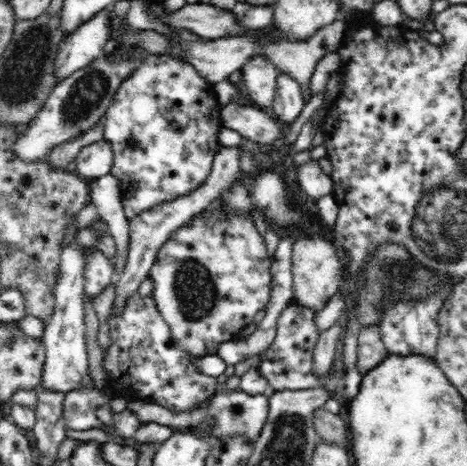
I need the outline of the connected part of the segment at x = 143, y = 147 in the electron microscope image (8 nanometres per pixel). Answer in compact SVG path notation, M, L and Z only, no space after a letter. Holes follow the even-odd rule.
M165 54L147 55L142 62L142 65L121 82L119 90L114 95L113 102L106 111L105 123L103 125L103 138L111 144L111 150L113 150L114 163L111 174L119 179L121 201L123 202L123 211L125 212L127 219L130 220L134 215L137 215L150 207L162 204L164 201L171 201L178 197L183 197L206 182L206 179L212 171L215 154L217 153L219 146L221 146L217 137L219 130L222 128L219 114L220 108L221 104L217 100L213 85L201 76L200 72L193 68L192 64L189 64L188 61L180 60ZM131 138L135 140L135 145L129 143Z

